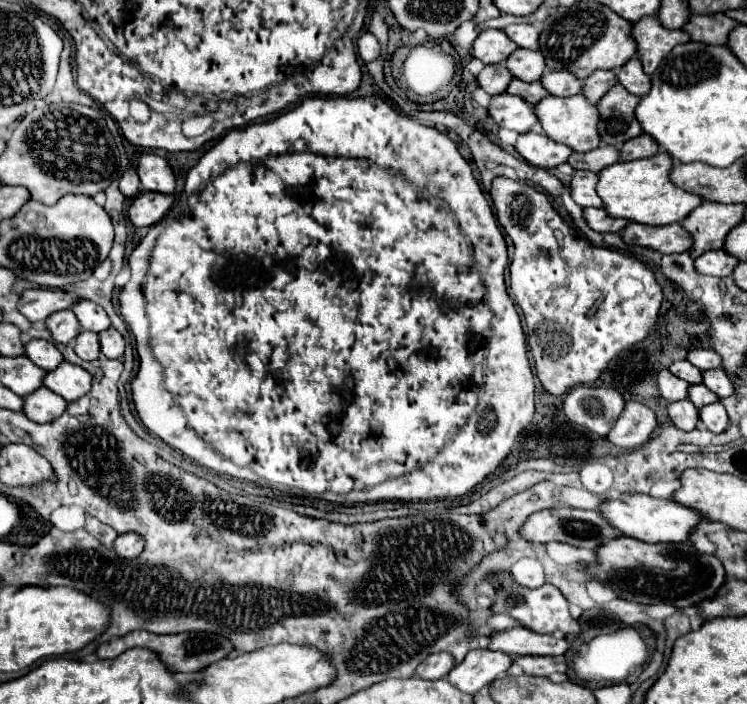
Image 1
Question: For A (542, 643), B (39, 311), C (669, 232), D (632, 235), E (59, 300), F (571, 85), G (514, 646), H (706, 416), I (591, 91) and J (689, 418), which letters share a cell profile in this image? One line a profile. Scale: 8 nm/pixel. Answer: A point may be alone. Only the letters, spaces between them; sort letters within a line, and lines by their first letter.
A G
B E
C D
F
H
I
J

